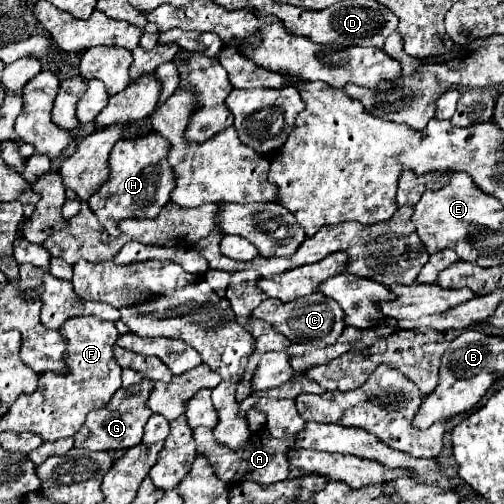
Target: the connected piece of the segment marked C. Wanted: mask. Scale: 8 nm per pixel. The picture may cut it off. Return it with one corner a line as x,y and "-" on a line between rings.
319,292
311,294
307,298
301,298
299,302
289,302
289,304
283,304
275,298
273,300
267,298
257,306
253,316
271,324
277,332
281,332
291,342
311,342
311,344
317,344
317,346
333,344
345,328
341,306
335,300
331,300
331,298
327,298

